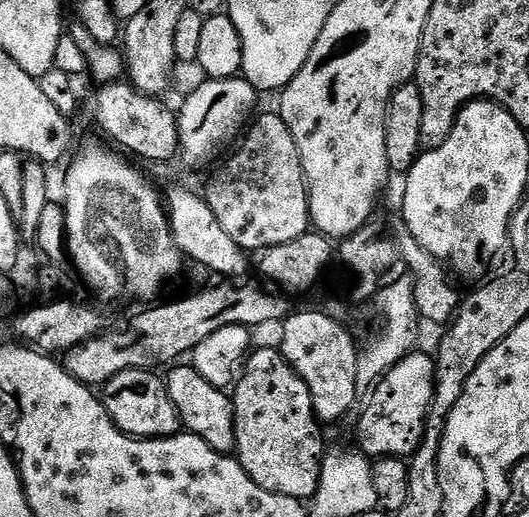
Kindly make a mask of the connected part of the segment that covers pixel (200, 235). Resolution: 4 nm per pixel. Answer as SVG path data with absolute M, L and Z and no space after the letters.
M173 186L169 191L164 191L163 202L167 207L169 226L173 229L173 238L177 241L186 259L194 258L201 266L206 266L213 274L218 274L221 280L241 280L248 270L251 270L251 262L248 262L246 251L242 250L227 231L215 220L215 212L205 202L200 193L188 190L185 186Z

